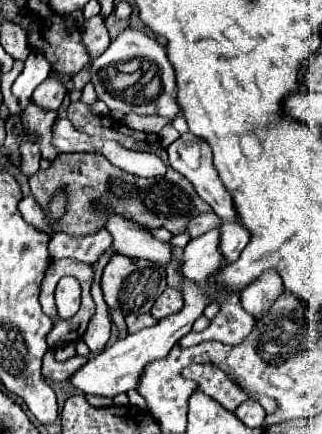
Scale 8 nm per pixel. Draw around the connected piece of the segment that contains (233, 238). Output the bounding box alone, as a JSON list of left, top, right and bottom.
[220,222,250,262]

